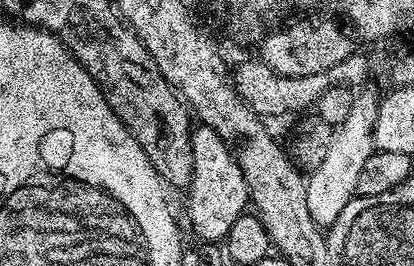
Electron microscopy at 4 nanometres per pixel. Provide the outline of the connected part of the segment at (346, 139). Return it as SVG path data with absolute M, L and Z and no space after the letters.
M361 95L355 98L348 118L341 126L333 128L328 144L328 153L320 167L309 172L306 179L308 193L308 213L312 213L312 221L319 229L329 229L340 217L344 205L355 198L360 181L360 169L364 169L364 161L374 154L374 126L378 117L379 96Z

